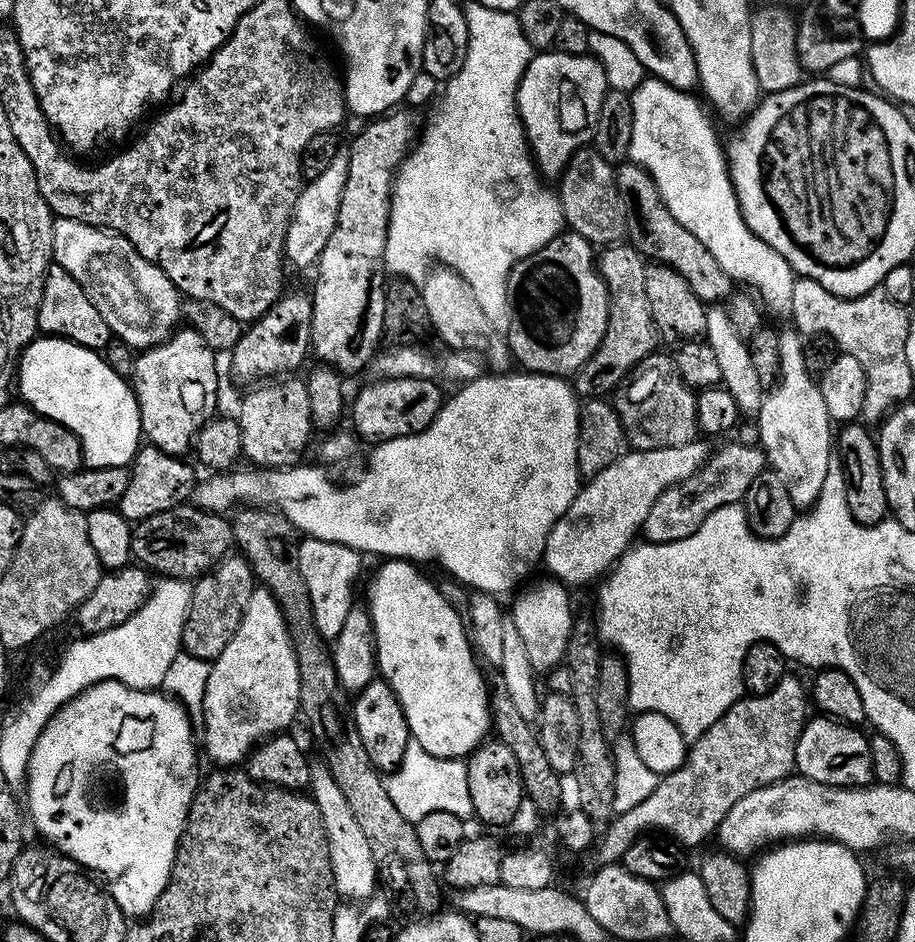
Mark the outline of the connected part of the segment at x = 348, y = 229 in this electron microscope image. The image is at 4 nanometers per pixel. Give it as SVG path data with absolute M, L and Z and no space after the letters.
M392 110L371 122L365 123L361 132L351 137L352 145L346 148L348 153L348 173L346 190L342 190L342 206L338 206L338 222L330 242L322 250L320 259L314 265L316 285L310 288L312 297L312 342L314 356L321 365L335 368L341 374L360 372L371 365L381 347L380 336L384 331L384 298L386 279L384 271L384 251L388 241L388 219L392 209L392 186L396 179L396 169L408 155L418 136L418 124L408 112Z

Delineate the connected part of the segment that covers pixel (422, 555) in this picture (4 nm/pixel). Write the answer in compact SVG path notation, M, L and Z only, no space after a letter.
M523 370L517 371L517 376L512 376L513 374L482 374L476 380L469 380L467 382L461 383L460 388L452 397L445 399L440 406L440 412L435 418L430 422L428 428L422 429L420 432L415 432L409 436L396 436L392 440L382 440L375 445L376 448L372 452L372 457L368 460L368 469L357 478L353 484L335 484L326 473L320 468L300 468L301 466L292 466L287 470L252 470L256 472L240 472L241 470L232 470L227 474L208 474L208 477L201 479L197 483L194 489L194 504L197 508L205 508L208 512L219 512L221 514L227 513L227 508L235 509L237 506L244 506L251 502L256 506L274 506L275 511L283 514L285 518L289 520L292 524L293 529L297 533L303 534L305 537L312 537L315 540L325 540L326 542L341 543L342 546L352 547L354 551L361 554L367 554L367 552L373 552L374 555L380 556L379 558L399 558L401 560L407 560L409 562L421 562L420 560L437 560L442 567L445 568L447 575L453 580L461 582L463 585L467 586L469 589L475 590L477 592L487 592L491 594L499 594L498 592L508 592L532 567L539 565L541 563L541 556L544 550L544 543L547 540L547 535L550 534L551 528L556 522L558 522L561 514L567 509L572 502L576 493L582 487L582 477L580 474L580 469L576 466L576 444L580 440L580 414L582 411L581 401L578 399L573 385L569 383L567 379L558 376L538 376L535 374L529 374Z

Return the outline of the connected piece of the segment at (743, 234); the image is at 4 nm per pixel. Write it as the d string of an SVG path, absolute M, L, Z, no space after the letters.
M645 78L630 95L634 106L634 134L630 138L628 160L645 168L650 178L654 178L654 186L662 202L666 202L666 210L670 210L670 214L674 214L674 218L678 218L678 222L682 222L682 226L686 226L686 230L690 230L690 234L694 234L694 238L698 238L698 242L702 242L702 246L706 246L706 250L718 258L718 266L722 266L722 270L726 270L733 281L740 283L741 280L744 283L741 285L755 290L765 305L768 303L774 311L787 313L792 307L797 277L786 258L782 258L778 250L766 246L766 242L762 242L762 238L758 238L746 226L736 192L732 188L732 180L728 176L722 140L720 144L716 128L711 118L704 113L703 106L692 97L691 91L675 88L655 78Z

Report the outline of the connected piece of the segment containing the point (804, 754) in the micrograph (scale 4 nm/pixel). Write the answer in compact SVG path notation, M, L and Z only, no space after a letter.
M823 714L813 715L805 723L802 734L796 743L795 771L814 782L822 782L839 788L862 788L865 784L873 783L868 736L865 733L860 733L860 731L859 727L851 724L842 724L840 721L833 720Z

